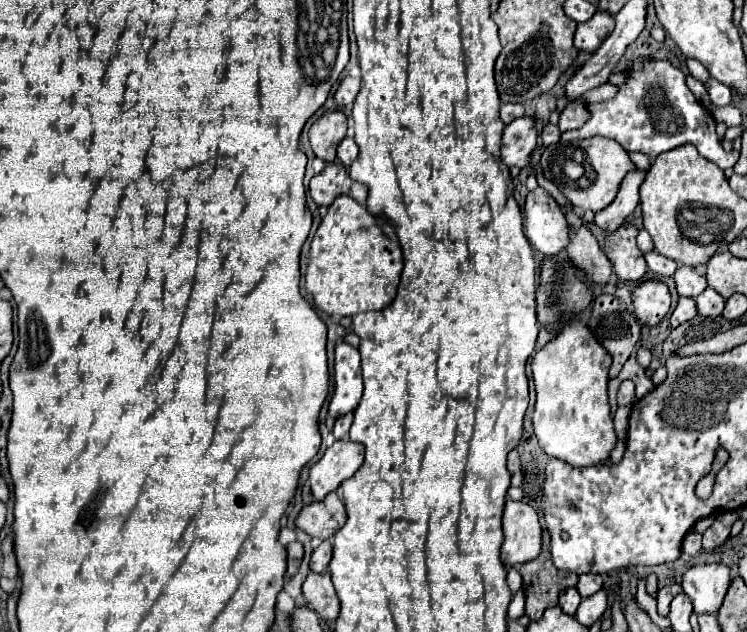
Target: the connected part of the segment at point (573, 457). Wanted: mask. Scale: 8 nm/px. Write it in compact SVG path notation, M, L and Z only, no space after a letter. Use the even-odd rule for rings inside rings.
M571 318L563 330L533 354L531 372L537 390L533 428L541 448L571 466L595 466L609 458L615 430L609 414L607 382L611 354L593 338L581 318Z

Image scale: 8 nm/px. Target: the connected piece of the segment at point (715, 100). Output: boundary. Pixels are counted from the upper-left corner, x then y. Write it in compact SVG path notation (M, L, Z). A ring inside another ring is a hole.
M709 78L705 82L705 88L707 88L707 94L709 94L709 100L713 106L727 106L731 104L731 88L717 82L715 78Z

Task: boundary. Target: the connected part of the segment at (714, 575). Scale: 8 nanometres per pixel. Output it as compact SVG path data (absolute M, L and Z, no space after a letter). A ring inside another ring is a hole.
M723 564L693 566L683 576L683 592L691 598L697 614L717 614L731 584L731 568Z

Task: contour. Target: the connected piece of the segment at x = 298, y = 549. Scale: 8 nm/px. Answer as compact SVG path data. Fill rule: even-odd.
M297 540L287 544L287 576L297 574L301 558L303 558L303 546Z

